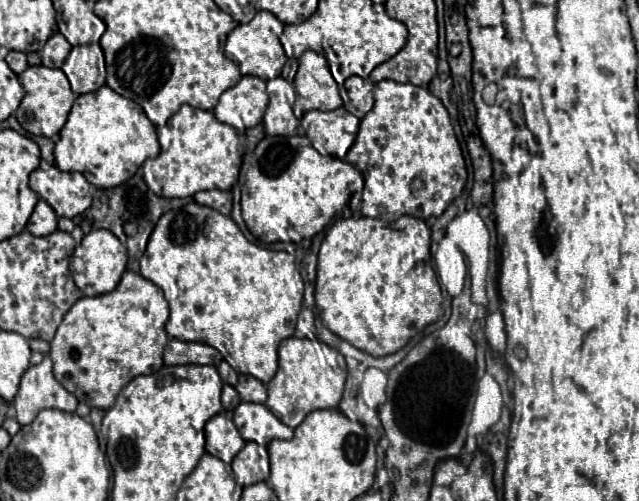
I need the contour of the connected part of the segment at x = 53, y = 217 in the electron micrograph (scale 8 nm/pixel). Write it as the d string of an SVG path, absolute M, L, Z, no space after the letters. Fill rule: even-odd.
M39 200L29 222L27 222L27 230L33 236L49 236L57 230L57 214L53 212L53 208L49 208L49 204L45 204L45 200Z

